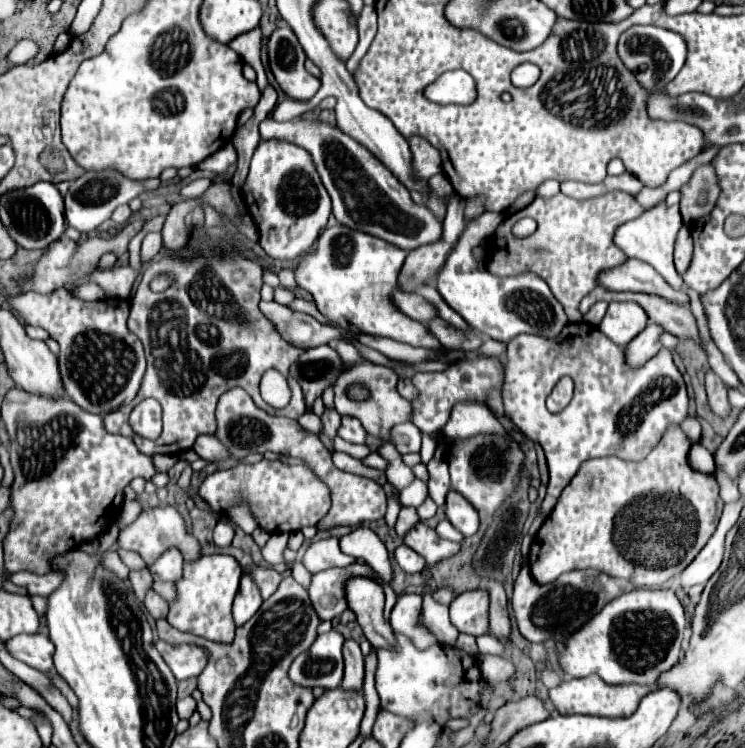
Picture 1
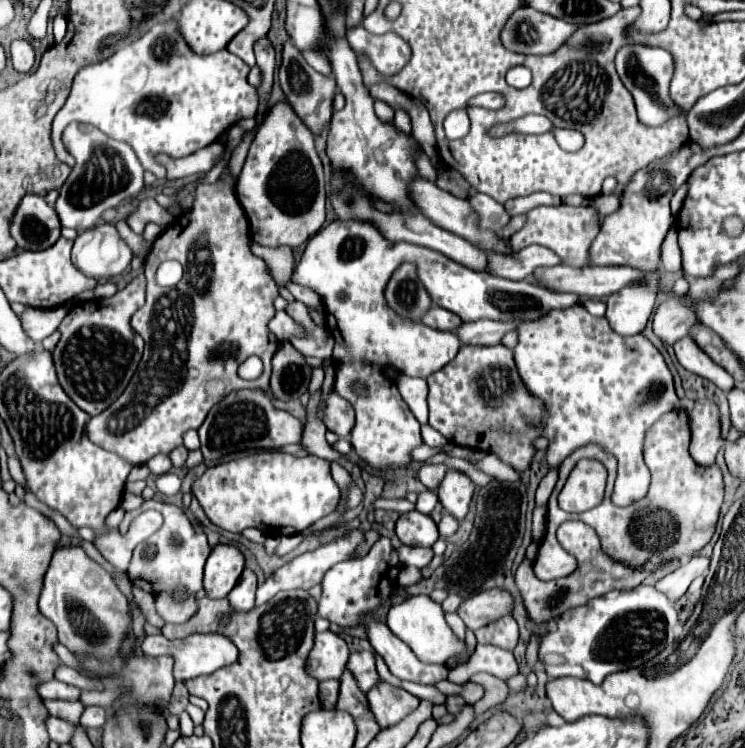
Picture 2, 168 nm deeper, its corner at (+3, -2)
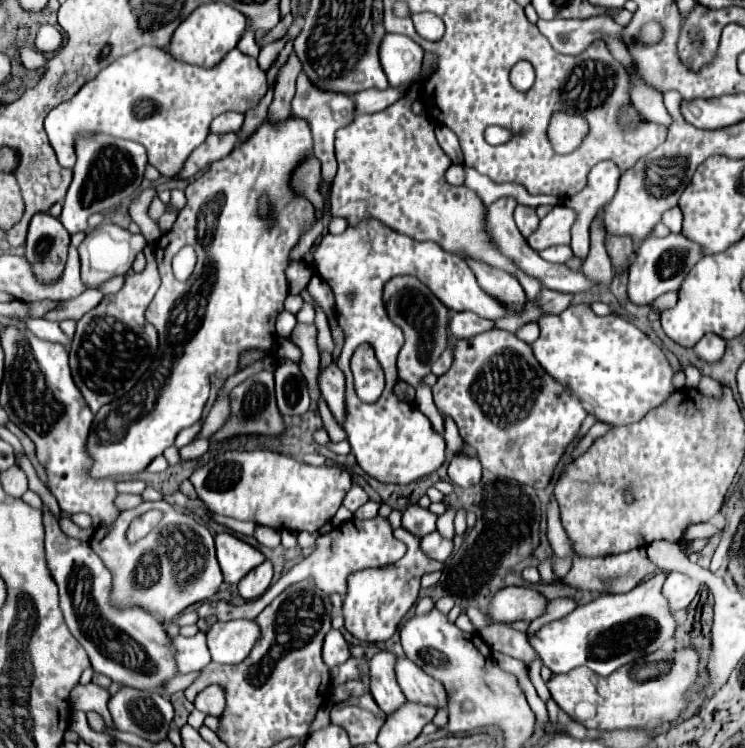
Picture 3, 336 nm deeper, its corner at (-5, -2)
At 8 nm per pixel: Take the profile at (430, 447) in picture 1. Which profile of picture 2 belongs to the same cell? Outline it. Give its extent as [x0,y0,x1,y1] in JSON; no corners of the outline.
[395,375,428,425]

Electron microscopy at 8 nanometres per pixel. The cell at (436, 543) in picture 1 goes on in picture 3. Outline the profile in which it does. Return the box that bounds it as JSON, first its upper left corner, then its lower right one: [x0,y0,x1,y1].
[403,503,437,537]

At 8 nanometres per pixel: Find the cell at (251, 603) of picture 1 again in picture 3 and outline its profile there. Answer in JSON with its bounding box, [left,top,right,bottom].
[239,561,273,601]

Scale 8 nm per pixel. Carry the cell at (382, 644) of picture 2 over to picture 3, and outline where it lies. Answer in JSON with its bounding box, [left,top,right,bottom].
[395,659,447,709]

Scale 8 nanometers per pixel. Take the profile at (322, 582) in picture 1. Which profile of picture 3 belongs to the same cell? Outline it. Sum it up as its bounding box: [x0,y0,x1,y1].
[343,527,445,643]

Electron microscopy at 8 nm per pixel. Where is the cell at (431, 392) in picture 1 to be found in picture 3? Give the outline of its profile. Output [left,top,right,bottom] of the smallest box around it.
[433,329,587,489]

